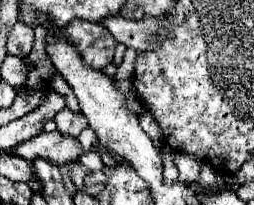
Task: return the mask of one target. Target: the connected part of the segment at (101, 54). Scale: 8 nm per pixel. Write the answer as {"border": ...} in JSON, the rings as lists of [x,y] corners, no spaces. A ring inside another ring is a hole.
{"border":[[[70,21],[70,25],[66,25],[66,29],[64,29],[64,35],[80,51],[86,65],[102,71],[108,63],[112,63],[116,39],[100,23]]]}

